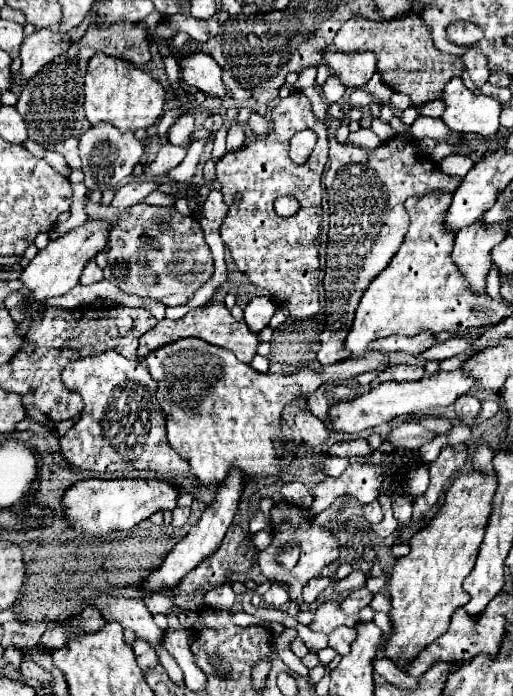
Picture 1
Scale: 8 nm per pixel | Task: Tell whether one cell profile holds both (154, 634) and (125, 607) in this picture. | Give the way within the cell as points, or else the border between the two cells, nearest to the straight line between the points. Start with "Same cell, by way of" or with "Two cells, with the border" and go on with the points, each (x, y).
Same cell, by way of (126, 620)

